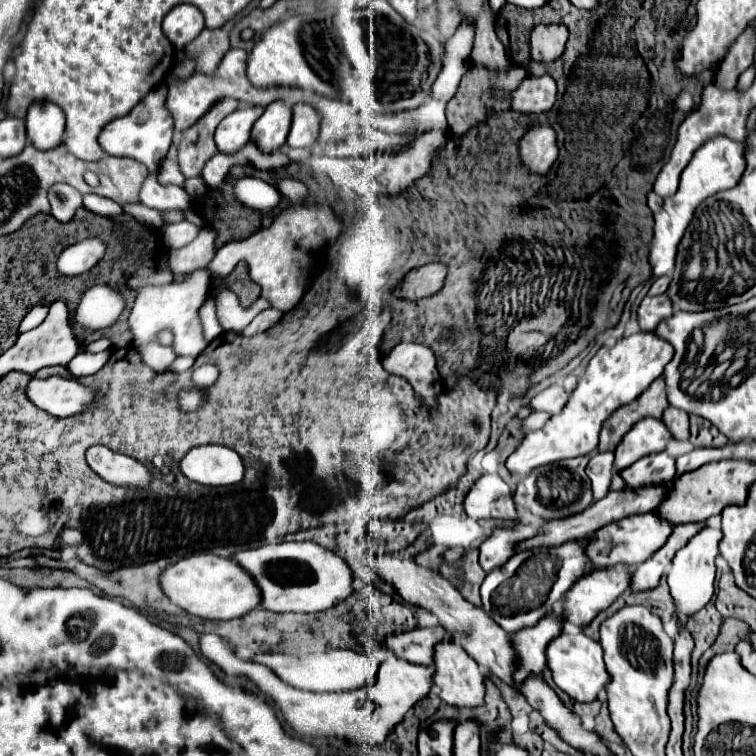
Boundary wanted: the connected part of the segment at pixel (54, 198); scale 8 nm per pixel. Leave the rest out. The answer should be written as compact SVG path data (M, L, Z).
M54 184L48 192L52 204L52 216L60 222L72 220L78 208L82 208L82 194L68 184Z

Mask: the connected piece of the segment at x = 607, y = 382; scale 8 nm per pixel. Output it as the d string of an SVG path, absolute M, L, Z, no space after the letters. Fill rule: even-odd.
M638 332L616 340L612 346L602 346L588 362L588 368L564 410L552 416L544 428L528 432L516 452L506 460L510 474L526 476L542 464L584 456L596 450L602 422L616 408L636 400L664 372L664 366L672 360L672 354L674 348L668 340L660 340L656 332Z

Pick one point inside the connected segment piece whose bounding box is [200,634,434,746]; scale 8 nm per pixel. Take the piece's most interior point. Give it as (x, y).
(364, 716)

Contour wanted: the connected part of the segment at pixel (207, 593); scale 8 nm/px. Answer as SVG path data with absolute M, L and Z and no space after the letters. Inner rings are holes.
M196 552L180 562L168 566L160 576L164 594L192 616L208 620L232 620L248 614L260 606L260 588L256 588L252 576L244 572L232 558L220 558L206 552Z

